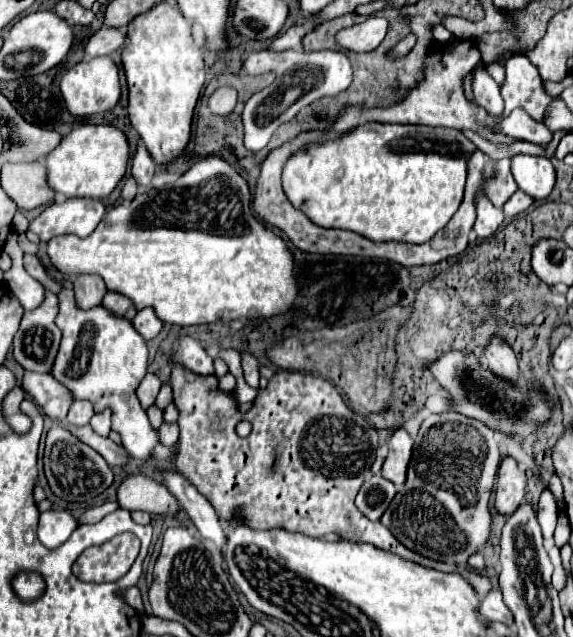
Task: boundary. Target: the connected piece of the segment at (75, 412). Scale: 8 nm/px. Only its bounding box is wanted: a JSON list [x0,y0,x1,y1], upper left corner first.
[67,401,93,427]

